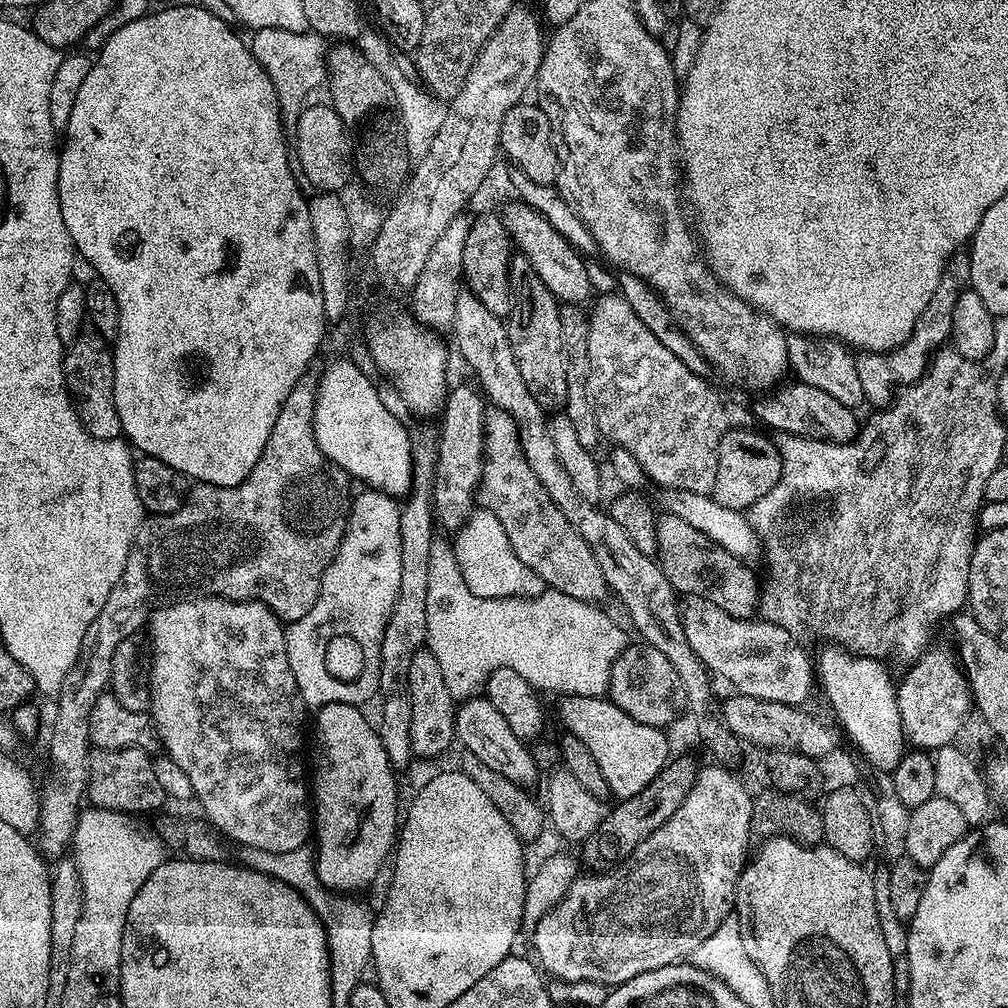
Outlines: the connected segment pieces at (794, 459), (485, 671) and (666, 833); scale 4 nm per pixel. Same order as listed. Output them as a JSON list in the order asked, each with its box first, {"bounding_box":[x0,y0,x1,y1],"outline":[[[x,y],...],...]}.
[{"bounding_box":[746,347,1005,662],"outline":[[[941,347],[933,355],[922,379],[900,389],[893,403],[873,411],[873,416],[863,421],[859,436],[851,444],[831,444],[828,440],[810,440],[806,436],[780,434],[775,437],[774,443],[780,452],[780,477],[774,482],[774,490],[758,498],[746,512],[756,539],[760,541],[763,563],[768,563],[768,585],[763,585],[758,605],[763,619],[789,630],[796,630],[799,624],[816,628],[818,635],[828,639],[825,641],[843,646],[857,656],[889,656],[892,660],[915,662],[929,647],[928,635],[932,626],[943,616],[951,617],[967,605],[970,558],[978,532],[978,513],[985,503],[986,478],[990,478],[1005,459],[1004,424],[1000,421],[996,388],[984,381],[979,366],[979,363],[959,356],[953,347]]]},{"bounding_box":[426,538,630,702],"outline":[[[440,538],[433,539],[430,546],[430,579],[426,585],[426,634],[428,639],[426,647],[432,651],[434,658],[438,658],[438,666],[442,670],[442,679],[446,681],[446,690],[450,690],[453,700],[463,702],[479,693],[483,689],[488,675],[499,668],[509,668],[510,670],[518,670],[518,674],[522,674],[522,678],[526,678],[526,682],[530,682],[530,686],[544,692],[560,692],[564,696],[598,696],[603,697],[608,690],[610,682],[610,670],[614,666],[614,662],[622,654],[622,650],[628,647],[630,637],[603,612],[603,607],[587,604],[578,598],[570,598],[570,594],[562,594],[545,590],[536,596],[507,596],[506,598],[482,598],[478,594],[474,594],[470,590],[470,586],[466,586],[466,582],[462,578],[462,570],[460,563],[456,561],[455,551]]]},{"bounding_box":[532,767,753,986],"outline":[[[701,767],[697,771],[694,786],[690,790],[690,794],[686,794],[686,802],[682,802],[682,806],[678,806],[678,810],[674,810],[674,818],[670,818],[670,822],[666,822],[666,826],[658,826],[658,830],[654,830],[654,834],[650,834],[650,838],[642,841],[626,859],[609,867],[603,874],[592,874],[596,876],[577,875],[575,882],[570,886],[570,890],[566,890],[562,902],[558,902],[558,906],[551,908],[534,925],[533,932],[536,933],[532,936],[532,944],[536,947],[537,957],[535,956],[535,959],[538,961],[539,967],[549,977],[566,982],[598,982],[609,986],[624,984],[630,978],[638,978],[638,974],[646,974],[650,970],[658,970],[662,966],[670,966],[691,957],[692,951],[698,946],[702,946],[702,942],[706,942],[706,938],[710,938],[710,934],[714,934],[714,930],[718,930],[718,926],[722,926],[722,922],[727,916],[733,915],[736,906],[738,878],[750,856],[748,840],[753,839],[752,796],[740,785],[740,780],[734,773],[727,772],[729,770],[727,767],[714,767],[716,768]]]}]

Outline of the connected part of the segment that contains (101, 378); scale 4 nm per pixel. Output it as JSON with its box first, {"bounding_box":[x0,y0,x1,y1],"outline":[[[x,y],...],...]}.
{"bounding_box":[64,334,122,440],"outline":[[[81,334],[64,353],[64,382],[72,395],[72,405],[91,436],[103,440],[119,440],[122,422],[118,418],[118,406],[114,404],[114,362],[109,341],[99,334]]]}

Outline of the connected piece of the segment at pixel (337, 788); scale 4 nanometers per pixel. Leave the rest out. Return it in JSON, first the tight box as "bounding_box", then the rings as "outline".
{"bounding_box":[310,704,402,894],"outline":[[[323,704],[315,713],[316,716],[316,773],[310,776],[310,796],[314,801],[314,844],[320,847],[320,853],[315,853],[314,863],[316,873],[319,874],[320,882],[325,888],[335,890],[340,894],[356,894],[359,888],[364,888],[367,884],[372,884],[376,880],[376,875],[385,868],[389,863],[390,857],[393,855],[394,849],[398,843],[398,821],[402,816],[402,804],[400,808],[400,796],[396,793],[396,776],[397,769],[392,767],[390,758],[386,754],[386,750],[380,741],[380,733],[371,724],[366,717],[363,716],[361,709],[355,704]]]}

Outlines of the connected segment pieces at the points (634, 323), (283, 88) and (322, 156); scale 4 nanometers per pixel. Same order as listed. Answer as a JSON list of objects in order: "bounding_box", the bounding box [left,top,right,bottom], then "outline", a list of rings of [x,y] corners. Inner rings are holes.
[{"bounding_box":[587,294,730,493],"outline":[[[620,294],[601,295],[591,308],[592,316],[587,319],[590,342],[588,399],[592,402],[601,437],[608,439],[609,436],[615,447],[630,450],[644,467],[645,477],[651,483],[653,480],[660,484],[661,489],[711,493],[714,474],[718,474],[720,439],[730,428],[725,401],[720,401],[719,394],[707,384],[709,381],[705,377],[688,370],[654,336]]]},{"bounding_box":[250,29,329,124],"outline":[[[255,29],[250,36],[250,47],[254,58],[266,70],[270,82],[274,82],[274,90],[280,99],[280,116],[288,116],[288,124],[292,124],[292,116],[296,115],[296,104],[306,104],[315,88],[320,88],[328,79],[329,45],[323,39],[306,40],[308,38],[282,38],[272,40],[274,32],[270,29]]]},{"bounding_box":[294,103,354,193],"outline":[[[309,103],[301,110],[294,149],[310,182],[314,182],[317,193],[339,193],[339,188],[347,186],[348,175],[353,175],[354,151],[352,152],[352,140],[348,136],[351,136],[350,129],[342,122],[342,118],[331,103]]]}]

